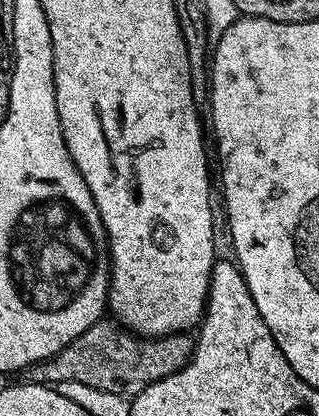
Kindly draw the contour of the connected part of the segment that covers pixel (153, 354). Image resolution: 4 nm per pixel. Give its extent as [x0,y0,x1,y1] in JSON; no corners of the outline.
[30,319,196,399]

